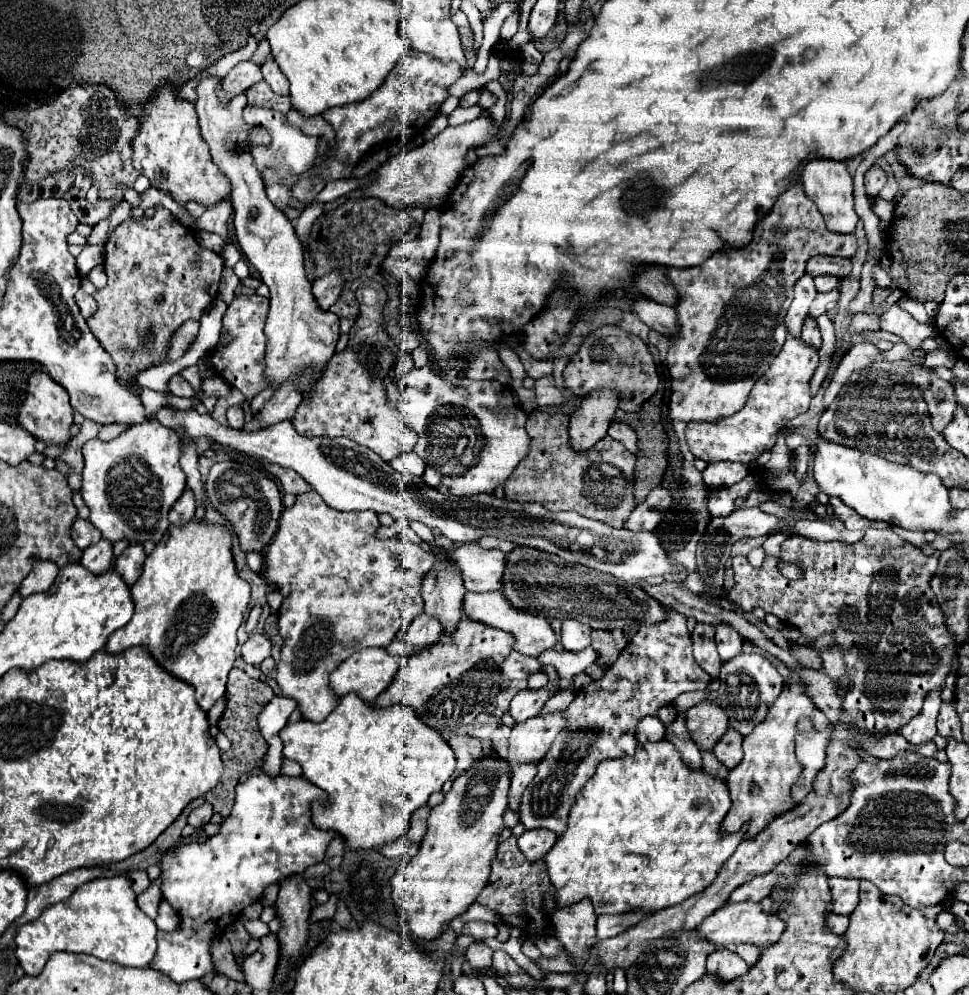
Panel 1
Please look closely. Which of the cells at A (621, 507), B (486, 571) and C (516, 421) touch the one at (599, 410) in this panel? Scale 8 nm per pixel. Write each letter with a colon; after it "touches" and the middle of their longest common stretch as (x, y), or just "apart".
A: touches (570, 445)
B: apart
C: apart

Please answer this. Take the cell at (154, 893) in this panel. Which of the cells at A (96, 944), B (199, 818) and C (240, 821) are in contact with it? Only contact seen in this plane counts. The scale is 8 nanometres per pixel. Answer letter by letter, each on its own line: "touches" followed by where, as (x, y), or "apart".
A: touches (142, 910)
B: apart
C: touches (159, 886)

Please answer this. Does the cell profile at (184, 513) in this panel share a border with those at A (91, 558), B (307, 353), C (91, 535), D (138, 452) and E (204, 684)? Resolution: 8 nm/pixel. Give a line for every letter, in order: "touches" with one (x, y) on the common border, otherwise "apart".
A: apart
B: apart
C: apart
D: touches (174, 504)
E: touches (182, 524)

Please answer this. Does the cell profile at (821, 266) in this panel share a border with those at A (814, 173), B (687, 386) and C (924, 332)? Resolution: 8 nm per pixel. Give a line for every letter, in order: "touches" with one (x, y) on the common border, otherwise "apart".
A: apart
B: touches (825, 255)
C: apart

